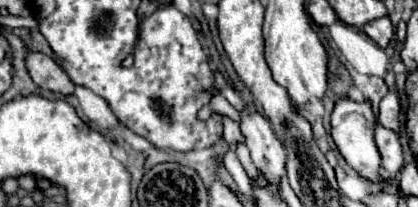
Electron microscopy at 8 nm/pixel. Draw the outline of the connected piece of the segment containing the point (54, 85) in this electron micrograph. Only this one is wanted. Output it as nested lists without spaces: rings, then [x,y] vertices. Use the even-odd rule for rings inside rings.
[[[29,52],[27,56],[27,70],[37,86],[43,90],[51,90],[55,94],[73,94],[75,84],[69,80],[67,72],[49,56],[41,52]]]

